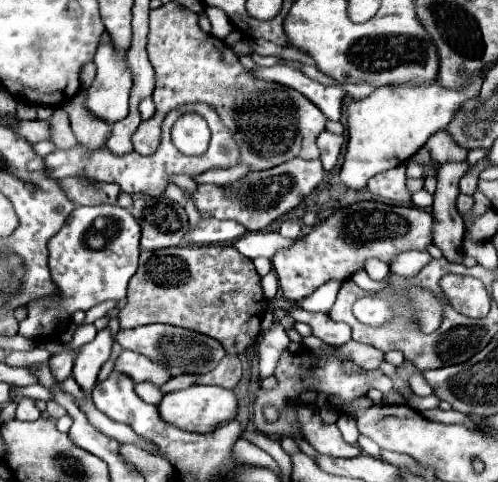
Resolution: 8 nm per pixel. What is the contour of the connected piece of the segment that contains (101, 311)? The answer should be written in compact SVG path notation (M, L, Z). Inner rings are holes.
M106 301L106 303L100 303L96 307L92 307L88 313L86 313L86 321L84 323L94 323L96 319L104 317L108 309L114 309L116 307L116 301Z

